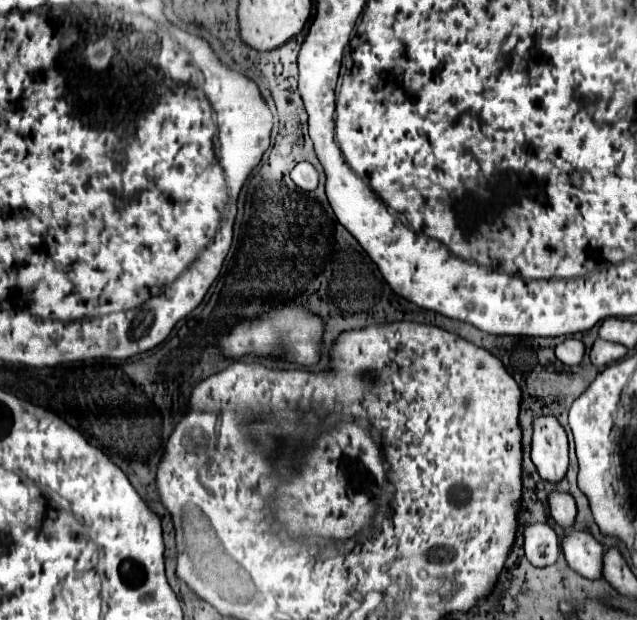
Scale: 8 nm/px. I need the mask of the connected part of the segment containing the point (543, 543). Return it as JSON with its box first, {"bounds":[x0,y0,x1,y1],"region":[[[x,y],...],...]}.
{"bounds":[524,523,560,565],"region":[[[528,523],[524,529],[524,551],[532,565],[552,565],[560,553],[556,531],[548,523]]]}

